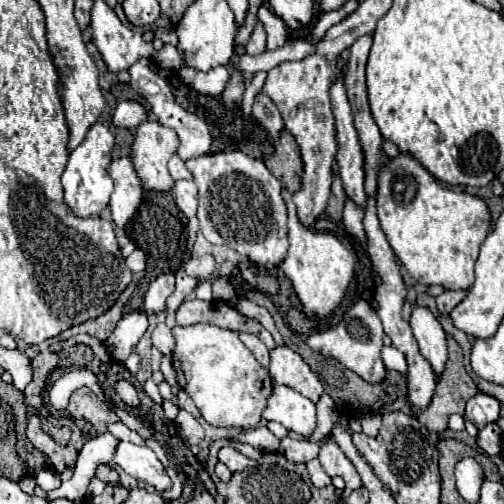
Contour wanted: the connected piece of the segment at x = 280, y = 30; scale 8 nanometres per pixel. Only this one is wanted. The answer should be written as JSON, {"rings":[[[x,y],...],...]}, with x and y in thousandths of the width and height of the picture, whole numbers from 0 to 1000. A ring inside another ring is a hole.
{"rings":[[[524,8],[512,16],[508,32],[512,32],[512,40],[524,48],[528,67],[532,67],[528,99],[548,99],[548,95],[556,95],[556,91],[567,83],[567,52],[563,52],[563,44],[560,44],[548,28],[540,28]]]}

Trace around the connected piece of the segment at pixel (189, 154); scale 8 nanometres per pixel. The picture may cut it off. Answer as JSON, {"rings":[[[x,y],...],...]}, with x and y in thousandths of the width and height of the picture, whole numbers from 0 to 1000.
{"rings":[[[278,115],[258,139],[258,171],[266,183],[274,183],[298,210],[302,226],[310,230],[310,238],[321,246],[321,250],[333,250],[333,254],[345,254],[353,262],[353,274],[357,274],[357,294],[353,294],[353,310],[361,317],[377,317],[377,313],[393,313],[393,310],[409,310],[417,302],[417,286],[421,286],[421,274],[417,274],[417,258],[409,250],[409,242],[401,234],[393,234],[389,226],[381,222],[369,222],[357,206],[345,202],[345,190],[329,167],[325,155],[317,155],[302,135],[298,135],[298,119],[290,115]]]}

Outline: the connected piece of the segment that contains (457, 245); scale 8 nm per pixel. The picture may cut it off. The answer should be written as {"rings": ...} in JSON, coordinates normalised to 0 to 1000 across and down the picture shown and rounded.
{"rings":[[[794,306],[766,317],[750,345],[746,405],[770,484],[829,563],[869,563],[881,575],[929,575],[940,563],[948,492],[972,456],[972,421],[956,393],[869,369],[833,321]]]}

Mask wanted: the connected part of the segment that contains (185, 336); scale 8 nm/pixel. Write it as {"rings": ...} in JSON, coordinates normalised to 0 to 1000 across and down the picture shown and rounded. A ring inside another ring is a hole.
{"rings":[[[421,643],[345,647],[341,663],[349,675],[345,734],[353,762],[377,782],[401,829],[437,849],[504,849],[540,778],[540,754],[532,734],[476,679],[472,663]]]}

